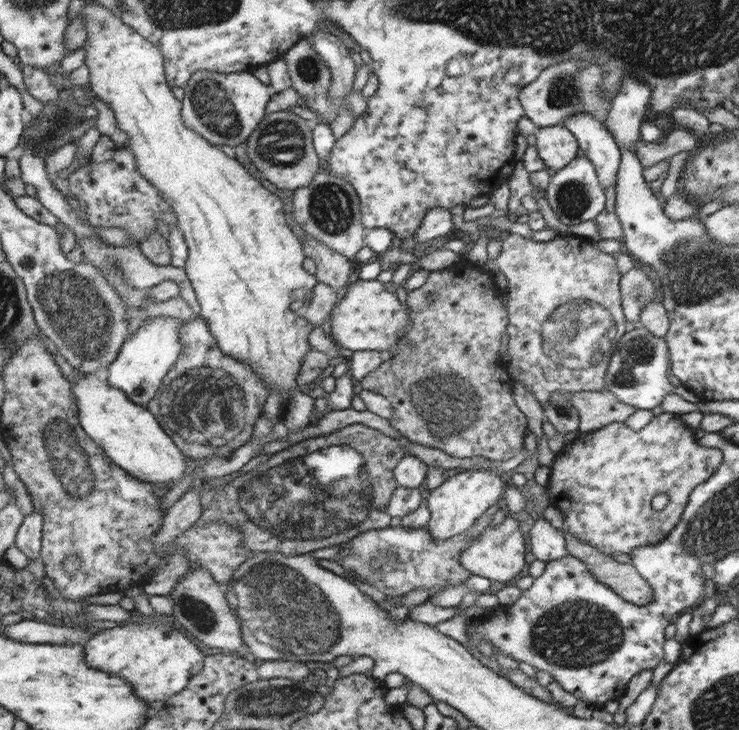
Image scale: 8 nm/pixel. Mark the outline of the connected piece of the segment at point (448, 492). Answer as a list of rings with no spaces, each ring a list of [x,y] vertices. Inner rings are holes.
[[[461,470],[449,474],[446,481],[429,492],[426,507],[429,509],[429,519],[424,527],[434,539],[448,539],[467,531],[467,528],[479,518],[491,504],[499,500],[503,492],[503,484],[493,470]]]

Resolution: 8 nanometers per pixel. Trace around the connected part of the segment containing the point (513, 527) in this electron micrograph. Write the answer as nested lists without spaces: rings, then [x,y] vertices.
[[[507,515],[499,525],[484,528],[483,532],[477,535],[461,554],[459,562],[475,576],[487,578],[491,582],[509,582],[525,566],[525,544],[523,542],[525,540],[519,532],[519,522],[511,520],[510,515]]]

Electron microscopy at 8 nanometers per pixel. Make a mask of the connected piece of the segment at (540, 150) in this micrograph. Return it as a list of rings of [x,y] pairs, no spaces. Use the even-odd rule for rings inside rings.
[[[563,125],[540,127],[535,132],[535,150],[546,168],[563,169],[577,154],[577,143]]]

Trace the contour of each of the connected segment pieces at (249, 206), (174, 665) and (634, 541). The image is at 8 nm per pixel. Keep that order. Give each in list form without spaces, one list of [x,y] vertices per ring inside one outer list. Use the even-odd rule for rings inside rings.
[[[86,4],[85,8],[81,10],[81,18],[84,18],[85,26],[87,30],[86,44],[87,49],[86,64],[90,68],[90,82],[89,86],[93,92],[93,95],[97,95],[102,99],[107,106],[113,110],[115,118],[117,118],[117,126],[124,130],[130,136],[128,142],[132,148],[138,167],[144,177],[147,177],[161,192],[163,198],[166,198],[167,202],[171,203],[171,206],[178,214],[179,228],[183,231],[186,243],[190,248],[190,258],[186,264],[186,273],[190,278],[190,282],[196,290],[198,301],[200,302],[200,316],[208,321],[211,334],[217,339],[218,345],[221,350],[232,356],[250,364],[266,384],[271,384],[268,387],[270,390],[282,390],[284,392],[283,398],[283,410],[289,406],[289,400],[294,396],[294,392],[298,390],[297,376],[299,376],[299,368],[301,368],[301,360],[303,356],[307,354],[309,350],[308,334],[311,332],[311,323],[306,318],[297,318],[297,314],[291,310],[291,304],[293,304],[293,292],[297,288],[305,288],[305,290],[311,290],[318,279],[312,274],[307,273],[301,268],[301,262],[305,260],[301,252],[301,246],[299,246],[299,237],[295,236],[294,230],[287,226],[287,220],[285,220],[284,202],[279,195],[271,193],[267,188],[261,186],[257,179],[251,176],[248,168],[237,160],[237,157],[229,158],[225,155],[225,152],[221,150],[221,147],[211,144],[202,134],[195,132],[192,128],[187,127],[185,121],[183,121],[183,103],[181,100],[175,98],[175,94],[171,91],[171,85],[167,80],[165,55],[163,51],[151,43],[149,39],[144,38],[137,30],[134,30],[132,26],[123,22],[119,15],[115,15],[114,11],[105,9],[105,7],[99,4]]]
[[[126,622],[120,627],[95,633],[84,649],[91,666],[127,678],[133,684],[135,694],[147,703],[155,700],[166,702],[183,692],[206,661],[201,646],[195,646],[185,634],[177,632],[177,628],[173,630],[171,626],[165,626],[163,622]]]
[[[661,413],[653,416],[639,431],[633,431],[623,422],[612,422],[595,431],[579,433],[555,454],[544,489],[549,505],[557,506],[563,512],[563,534],[569,533],[581,542],[595,546],[603,554],[619,552],[629,555],[638,546],[659,544],[674,531],[690,494],[710,479],[721,463],[722,452],[703,447],[699,442],[699,430],[686,427],[678,415]],[[659,494],[669,495],[669,501],[661,510],[655,510],[651,499]]]

